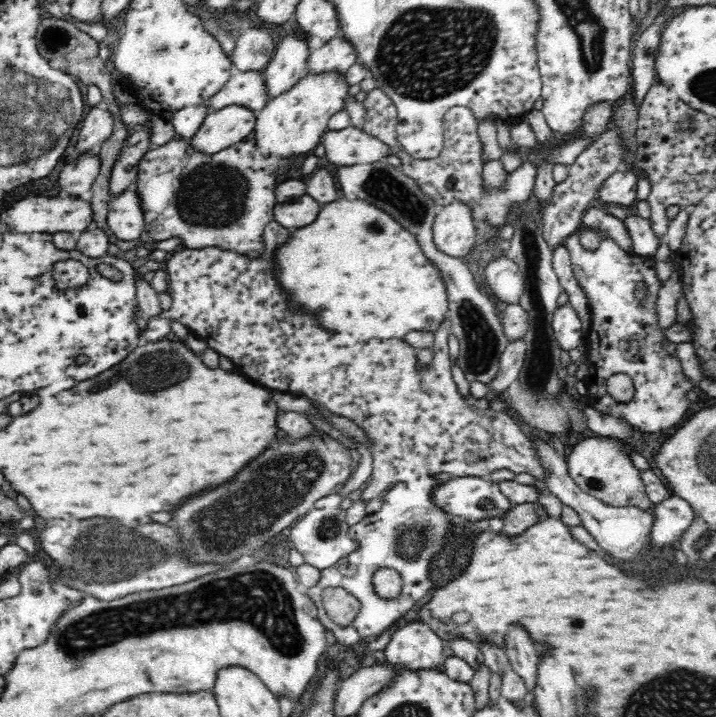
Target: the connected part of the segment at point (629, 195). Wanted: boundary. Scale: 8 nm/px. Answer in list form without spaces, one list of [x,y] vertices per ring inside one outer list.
[[[623,167],[611,174],[599,188],[598,198],[602,203],[628,207],[637,201],[637,182],[634,171]]]

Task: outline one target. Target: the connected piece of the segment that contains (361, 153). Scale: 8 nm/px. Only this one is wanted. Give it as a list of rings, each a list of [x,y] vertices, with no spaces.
[[[354,125],[342,130],[326,131],[321,144],[326,149],[327,159],[342,166],[352,166],[360,162],[370,164],[393,154],[388,146]]]

